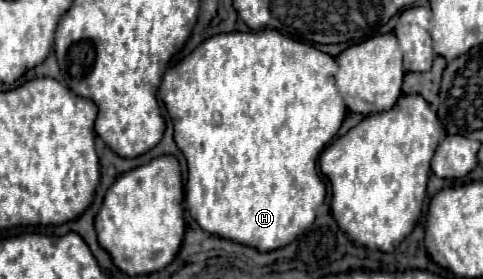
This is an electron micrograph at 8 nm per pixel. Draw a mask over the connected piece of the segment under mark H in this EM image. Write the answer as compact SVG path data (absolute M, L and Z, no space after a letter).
M262 30L262 32L234 32L234 34L218 34L208 40L204 40L192 54L188 54L180 64L172 66L162 80L160 86L160 98L172 118L174 124L174 140L178 148L182 150L186 162L188 162L188 182L186 182L186 204L192 218L200 224L202 230L216 234L220 238L256 248L260 252L270 252L288 246L296 236L300 236L316 218L316 206L322 204L326 196L326 188L318 176L316 162L322 150L330 144L330 140L336 136L336 132L342 126L342 120L346 116L344 100L336 94L334 86L334 72L338 70L338 64L332 56L316 50L310 44L294 42L292 38L286 38L278 34L278 30Z

